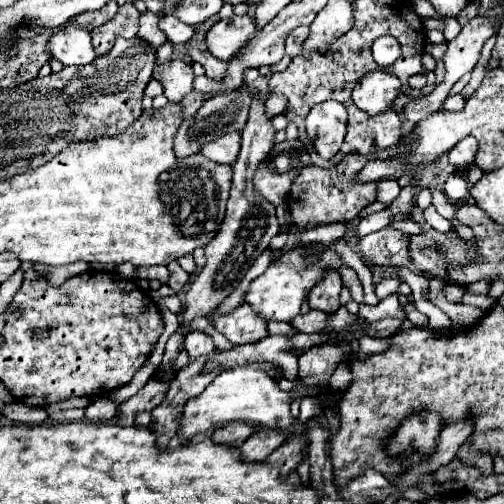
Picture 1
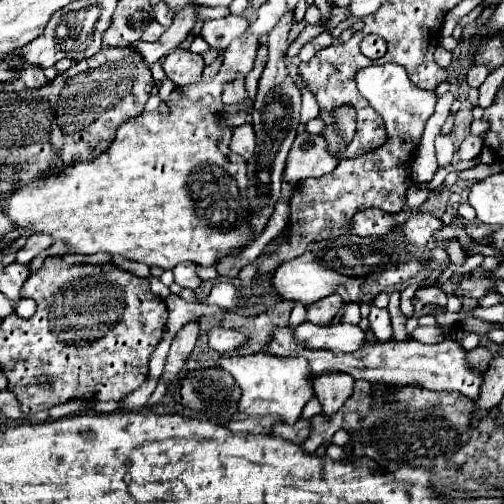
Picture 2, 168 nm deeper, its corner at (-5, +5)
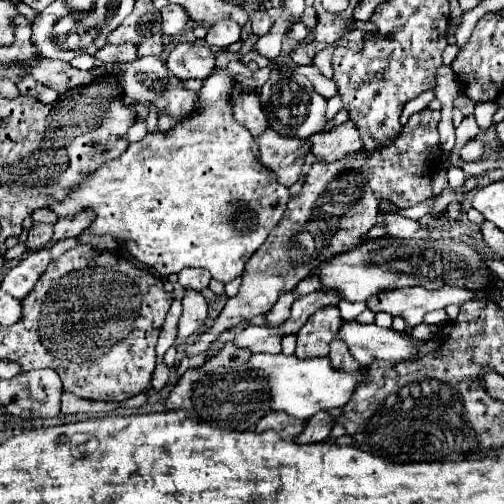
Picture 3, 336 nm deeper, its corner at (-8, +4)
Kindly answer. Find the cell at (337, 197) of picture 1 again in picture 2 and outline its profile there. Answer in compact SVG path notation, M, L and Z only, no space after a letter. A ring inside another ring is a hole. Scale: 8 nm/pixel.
M385 63L385 65L369 65L357 71L357 89L369 101L369 105L379 113L385 115L389 121L389 141L369 153L363 153L355 159L343 159L337 169L329 175L313 177L299 181L295 191L289 199L289 223L287 231L283 233L283 245L271 253L263 253L257 265L257 277L273 273L281 263L301 257L309 243L323 241L331 237L345 235L349 231L349 223L355 213L377 207L385 209L387 213L399 213L405 207L405 193L407 181L411 179L413 159L419 147L419 139L423 135L427 119L435 111L437 97L433 91L419 89L413 85L401 65Z

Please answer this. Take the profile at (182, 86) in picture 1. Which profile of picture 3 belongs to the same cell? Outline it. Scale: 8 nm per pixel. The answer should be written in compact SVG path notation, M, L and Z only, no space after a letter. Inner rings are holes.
M178 44L166 58L166 66L178 78L204 80L214 72L214 52L202 44Z

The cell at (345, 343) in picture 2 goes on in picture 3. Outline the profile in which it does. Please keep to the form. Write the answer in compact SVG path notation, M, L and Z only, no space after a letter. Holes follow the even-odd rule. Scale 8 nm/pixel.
M344 322L338 332L340 340L348 346L360 366L370 366L372 360L402 362L416 358L416 346L392 328L378 328L376 324Z

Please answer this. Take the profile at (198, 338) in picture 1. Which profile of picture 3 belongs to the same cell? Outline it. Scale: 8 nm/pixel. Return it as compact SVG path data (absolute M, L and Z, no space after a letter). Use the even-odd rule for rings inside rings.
M248 326L246 330L234 334L234 344L240 348L246 348L250 352L268 352L268 354L278 354L280 352L280 338L284 334L278 328L270 326Z

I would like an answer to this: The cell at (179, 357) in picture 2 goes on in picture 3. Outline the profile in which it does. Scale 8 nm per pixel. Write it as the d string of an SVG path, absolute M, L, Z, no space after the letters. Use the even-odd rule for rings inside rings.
M186 290L186 296L182 298L182 306L184 312L178 322L178 336L174 340L174 348L180 348L186 340L196 336L206 320L206 300L200 292Z

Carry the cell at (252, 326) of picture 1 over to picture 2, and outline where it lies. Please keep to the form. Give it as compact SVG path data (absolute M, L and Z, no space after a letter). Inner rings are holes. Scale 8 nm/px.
M289 327L275 329L273 341L263 349L265 353L281 355L281 357L293 357L303 355L313 373L321 373L325 369L339 369L343 373L349 373L353 379L367 379L367 381L379 381L379 383L405 383L405 385L423 385L433 391L461 391L469 399L477 399L481 393L483 377L481 373L469 365L467 353L461 345L457 345L451 339L445 339L437 345L423 345L419 341L407 339L407 341L391 341L391 343L375 343L365 345L357 353L335 353L335 351L315 351L295 341Z

